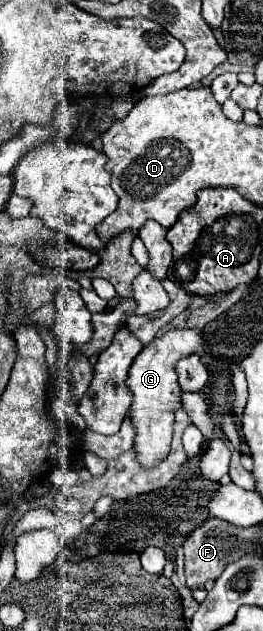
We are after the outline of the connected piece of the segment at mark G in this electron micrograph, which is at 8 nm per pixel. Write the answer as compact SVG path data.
M172 330L160 338L154 338L134 360L130 368L130 376L126 380L128 390L132 392L132 406L130 406L130 422L136 430L134 438L134 452L136 460L144 468L154 468L160 464L170 452L172 440L172 424L174 412L180 408L180 386L176 380L176 360L192 352L202 352L202 334L200 330Z

